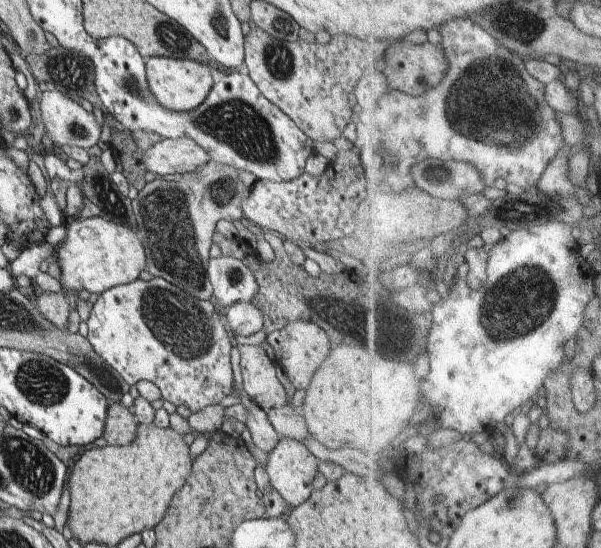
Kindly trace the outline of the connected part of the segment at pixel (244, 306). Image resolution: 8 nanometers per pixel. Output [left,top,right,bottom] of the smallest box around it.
[223,301,264,336]

